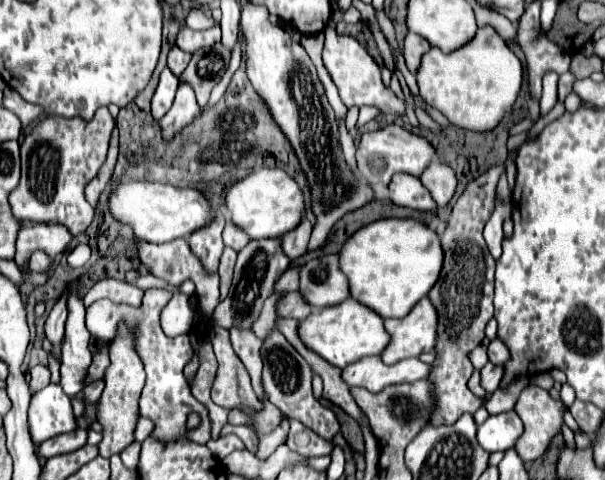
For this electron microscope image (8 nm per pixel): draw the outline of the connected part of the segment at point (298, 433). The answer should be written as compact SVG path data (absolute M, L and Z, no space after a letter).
M292 420L292 430L290 430L290 438L286 444L290 446L290 450L300 452L304 456L326 456L326 454L332 454L332 448L334 448L332 442L322 440L298 420Z

